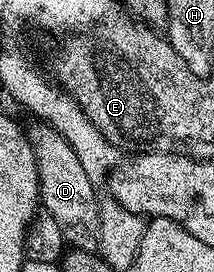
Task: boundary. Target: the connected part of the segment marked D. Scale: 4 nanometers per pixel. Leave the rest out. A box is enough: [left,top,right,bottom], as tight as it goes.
[27,121,100,252]

